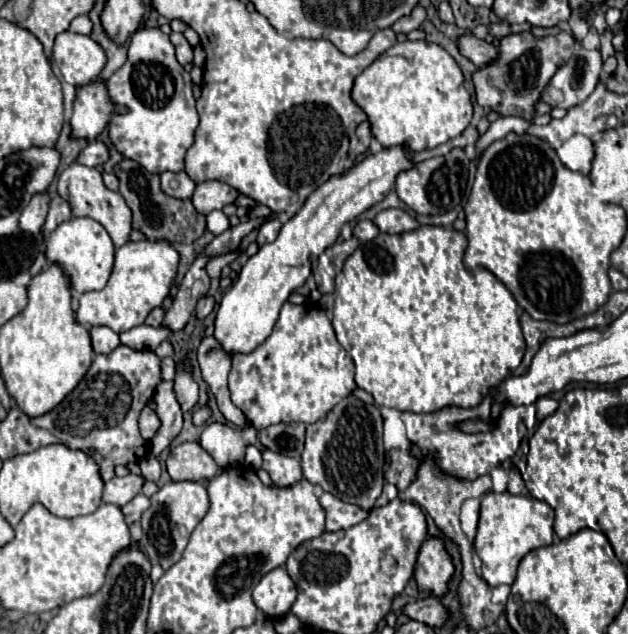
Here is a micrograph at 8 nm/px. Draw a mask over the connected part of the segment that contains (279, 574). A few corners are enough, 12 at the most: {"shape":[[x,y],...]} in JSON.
{"shape":[[284,566],[268,572],[252,592],[270,618],[288,614],[296,584]]}

